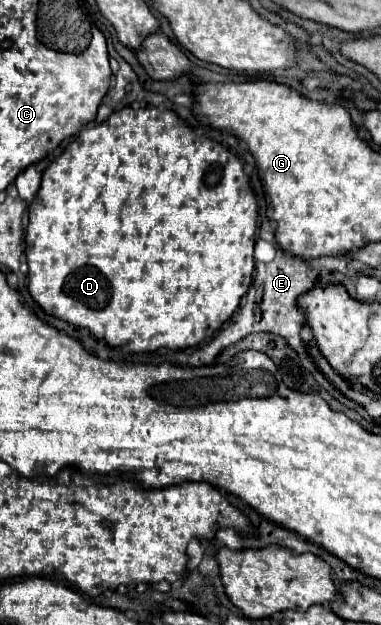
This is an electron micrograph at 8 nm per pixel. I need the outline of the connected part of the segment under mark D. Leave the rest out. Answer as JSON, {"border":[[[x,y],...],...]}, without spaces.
{"border":[[[119,108],[107,122],[83,128],[75,140],[65,148],[65,152],[43,172],[41,188],[29,204],[29,224],[25,230],[25,254],[29,266],[29,292],[33,300],[55,318],[61,318],[77,328],[87,328],[95,338],[105,340],[109,346],[129,346],[131,352],[155,352],[159,348],[167,350],[187,350],[201,344],[205,336],[217,332],[237,310],[243,294],[249,288],[251,274],[255,270],[253,246],[255,246],[255,224],[257,224],[257,204],[249,190],[249,178],[243,172],[243,164],[235,154],[223,148],[219,142],[207,136],[197,136],[191,128],[179,122],[175,112],[157,108]]]}

